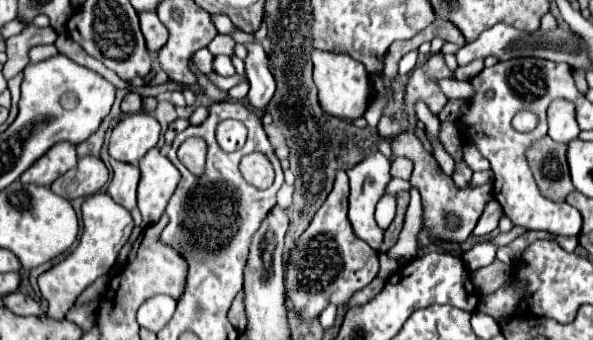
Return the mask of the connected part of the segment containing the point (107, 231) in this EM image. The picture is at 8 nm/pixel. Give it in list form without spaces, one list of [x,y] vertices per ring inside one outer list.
[[[95,193],[87,197],[81,205],[81,219],[83,219],[83,235],[79,239],[79,245],[55,267],[39,275],[39,289],[41,295],[47,299],[49,309],[45,317],[61,321],[65,319],[67,311],[73,307],[75,297],[87,289],[97,277],[107,275],[111,267],[115,265],[115,259],[125,245],[125,241],[131,235],[133,229],[133,219],[127,209],[117,205],[107,193]]]

